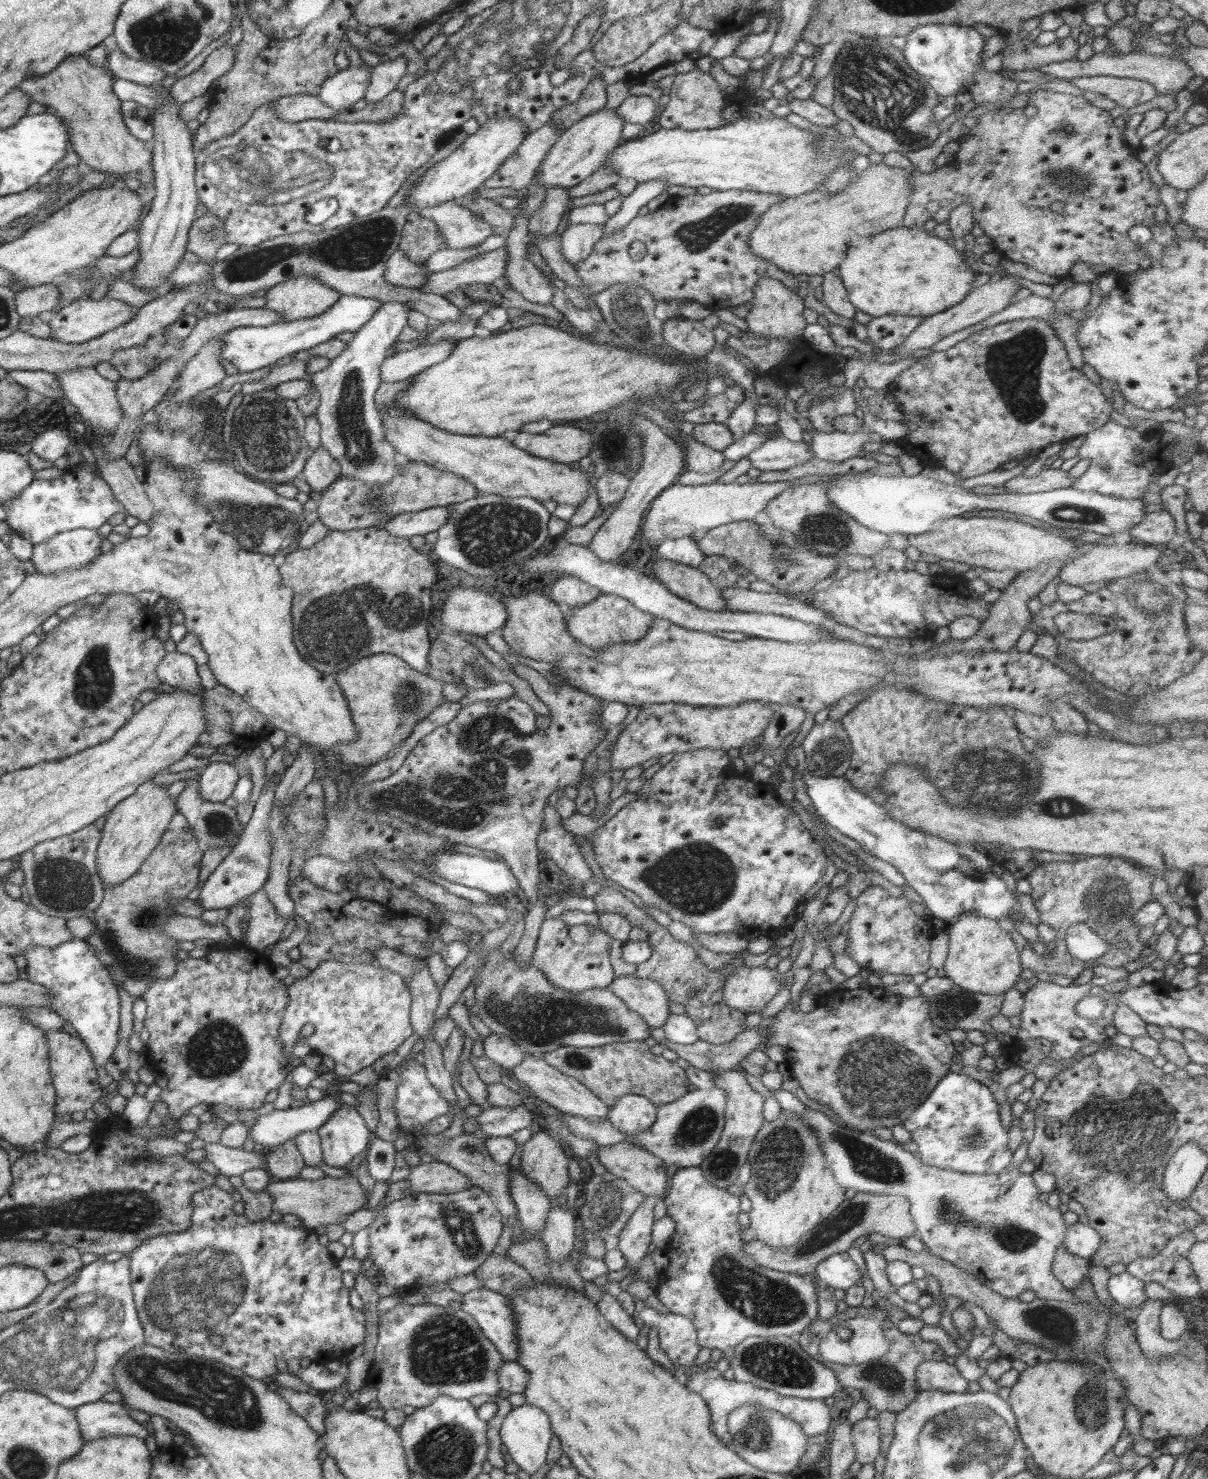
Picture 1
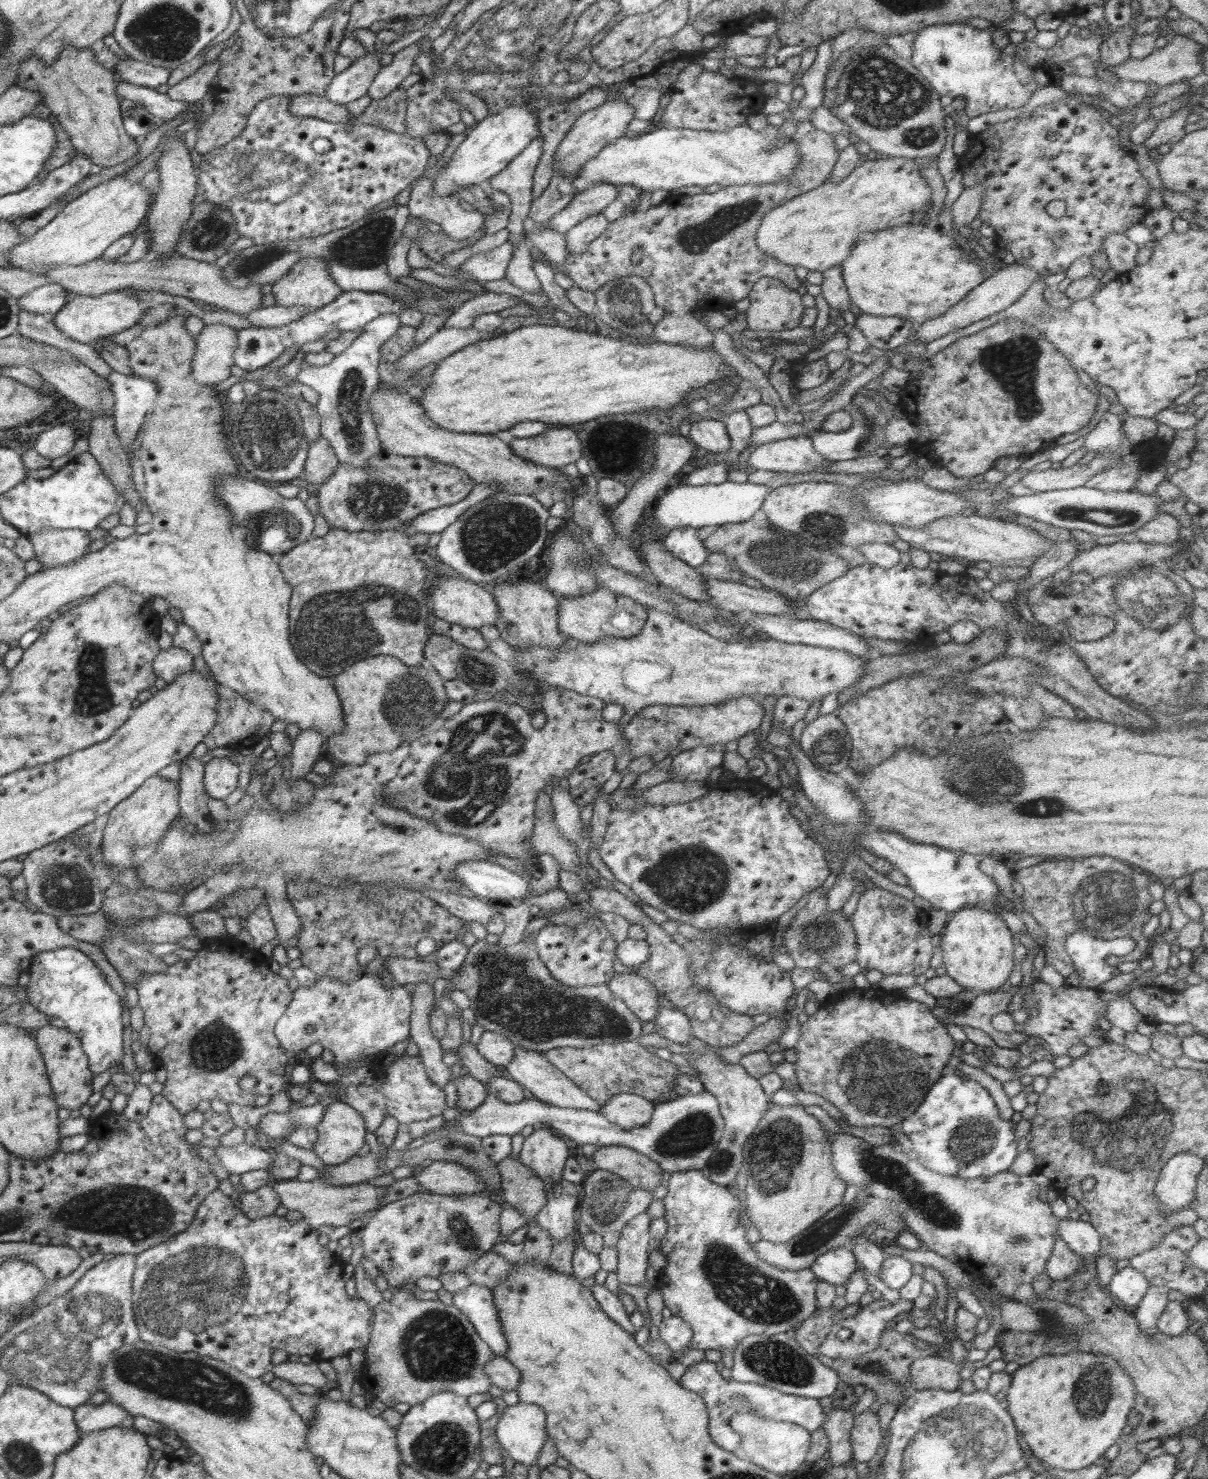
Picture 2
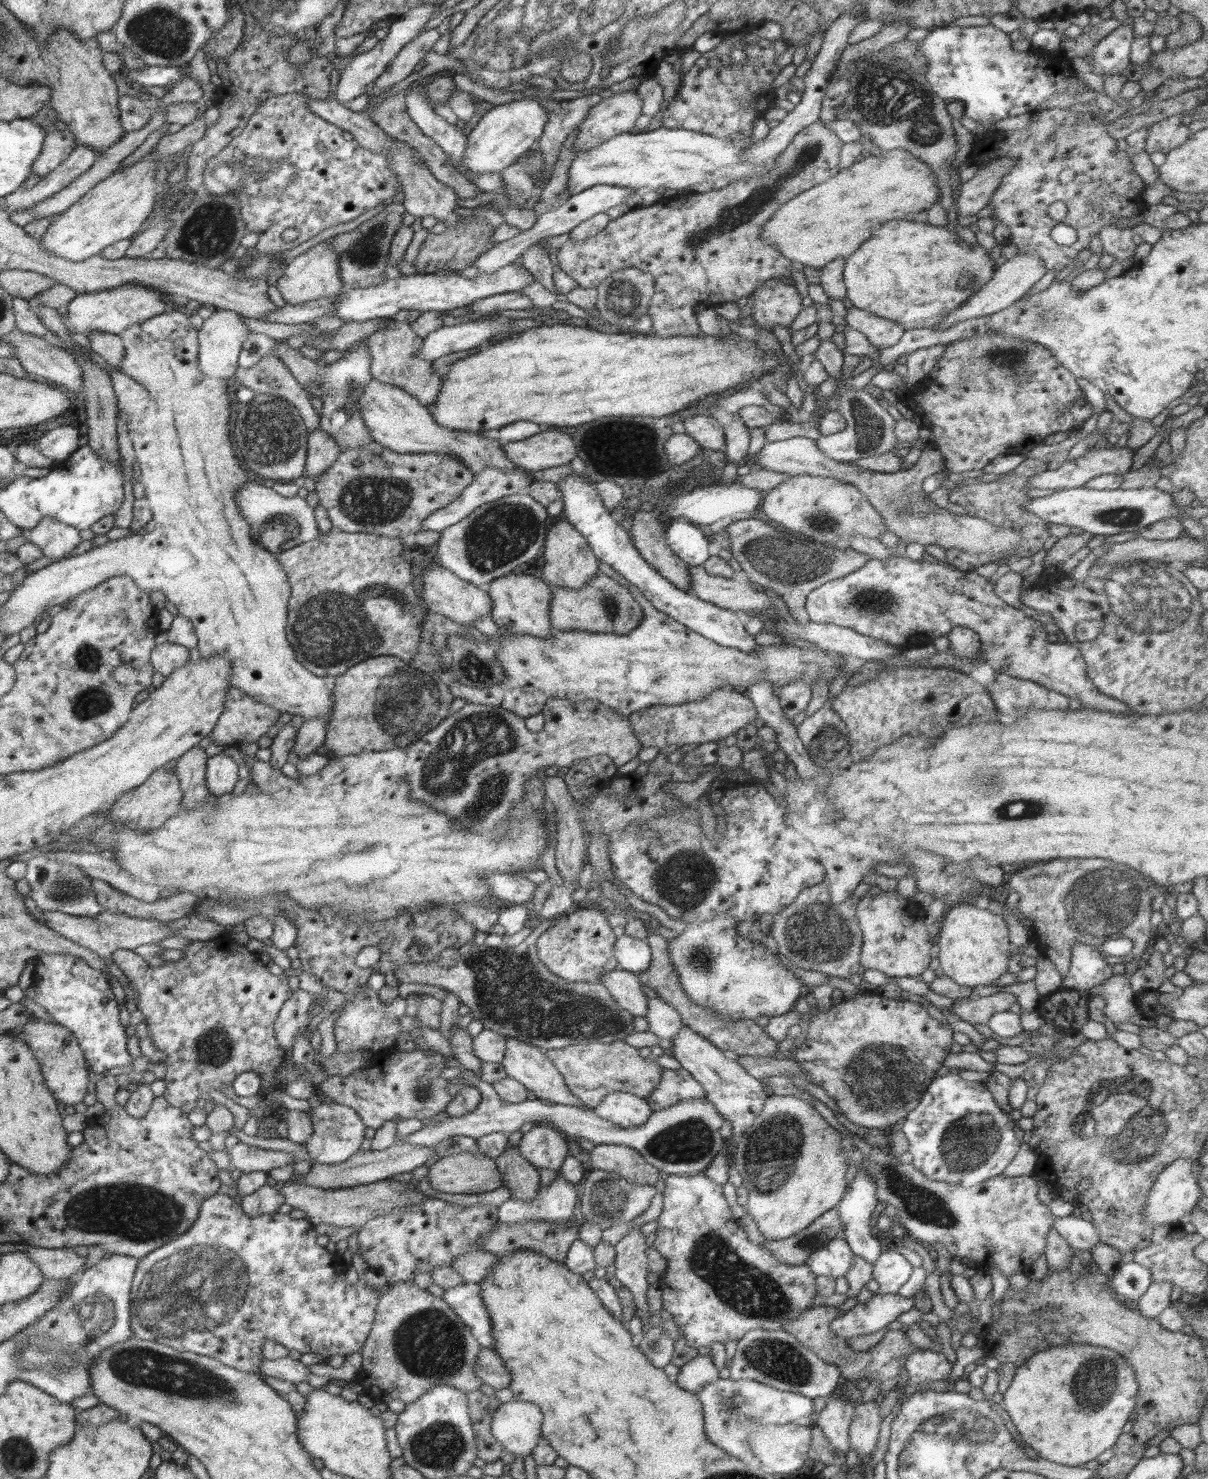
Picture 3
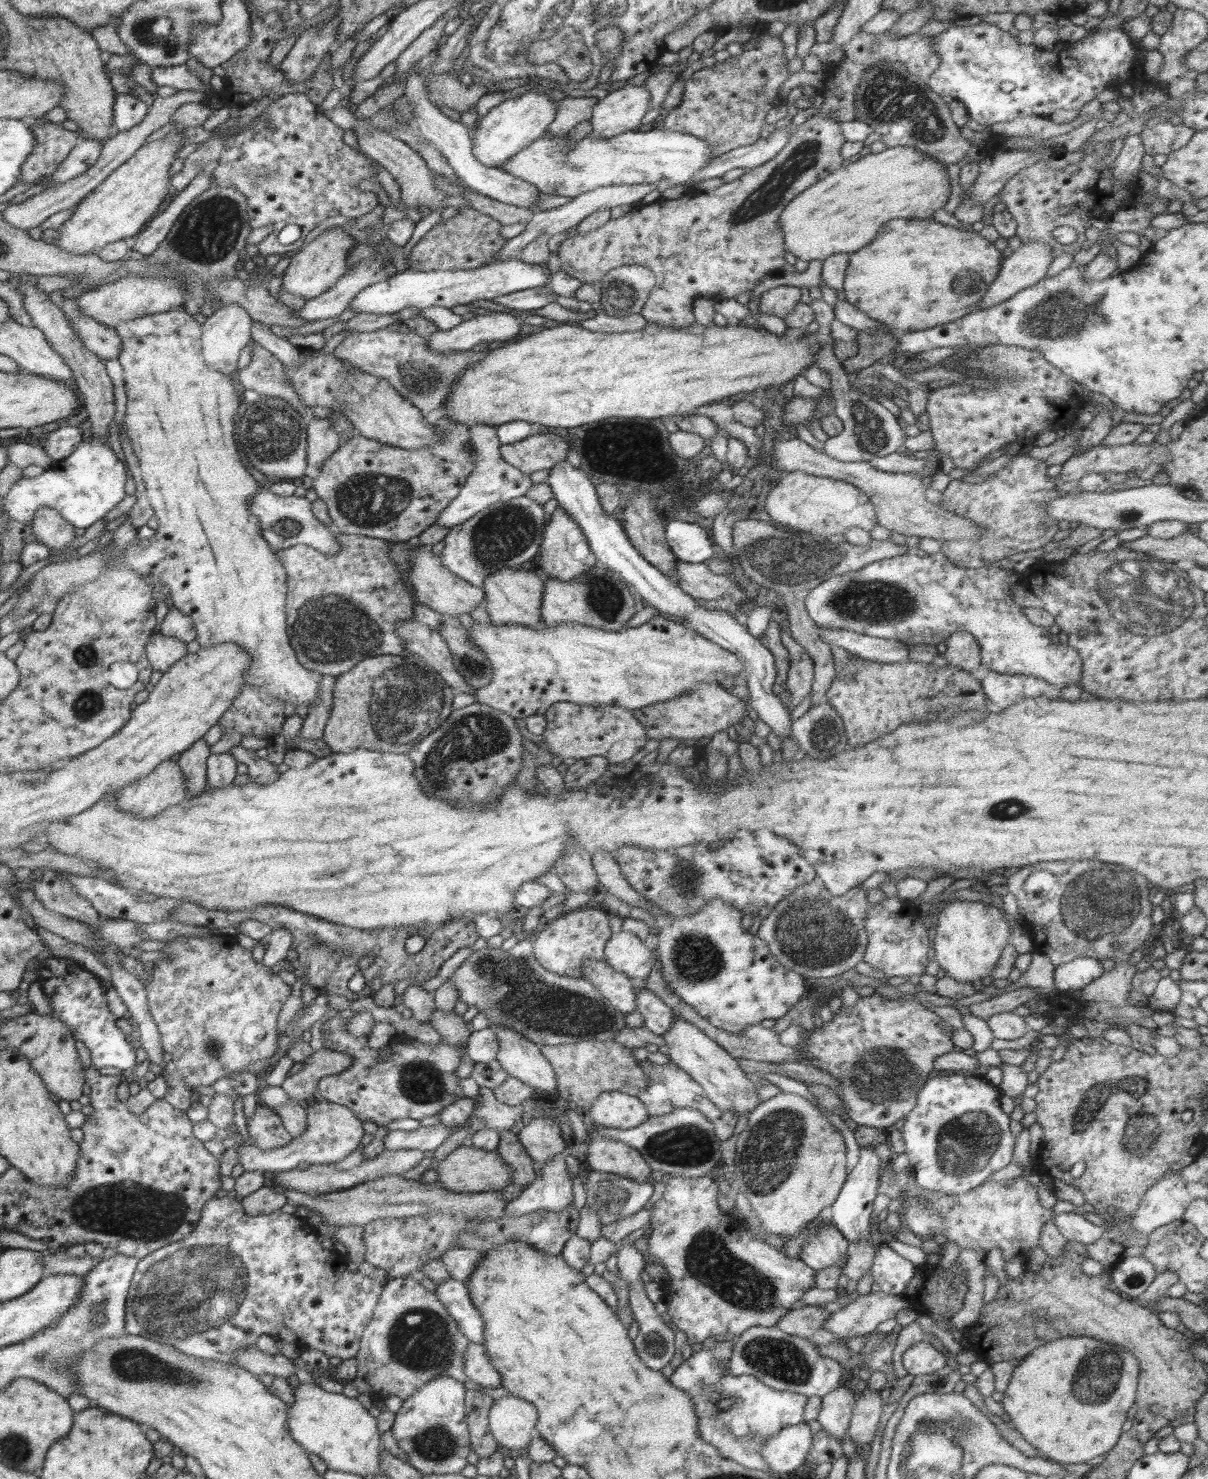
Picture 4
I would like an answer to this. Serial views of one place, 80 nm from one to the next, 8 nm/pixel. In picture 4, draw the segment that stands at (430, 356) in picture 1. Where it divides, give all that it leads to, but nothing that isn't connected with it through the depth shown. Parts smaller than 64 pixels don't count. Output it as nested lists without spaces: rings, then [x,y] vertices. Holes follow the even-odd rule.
[[[510,313],[474,315],[451,330],[438,330],[428,337],[428,348],[435,353],[470,351],[474,346],[520,337],[519,318]]]

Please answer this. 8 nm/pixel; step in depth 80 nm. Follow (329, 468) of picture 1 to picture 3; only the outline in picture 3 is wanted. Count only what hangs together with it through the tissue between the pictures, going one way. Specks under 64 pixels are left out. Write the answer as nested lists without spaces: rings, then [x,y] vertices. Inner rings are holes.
[[[320,427],[307,436],[307,455],[305,470],[309,477],[317,479],[322,476],[341,453],[341,446]]]

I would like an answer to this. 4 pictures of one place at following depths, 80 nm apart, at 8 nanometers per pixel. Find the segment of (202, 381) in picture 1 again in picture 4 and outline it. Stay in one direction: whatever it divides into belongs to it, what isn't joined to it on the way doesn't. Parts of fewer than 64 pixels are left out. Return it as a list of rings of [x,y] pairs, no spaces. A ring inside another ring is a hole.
[[[238,303],[223,304],[216,309],[211,316],[207,317],[206,322],[201,325],[201,351],[204,362],[214,370],[222,371],[227,375],[237,370],[240,353],[245,346],[248,346],[253,341],[251,334],[252,324],[253,322],[247,310]]]

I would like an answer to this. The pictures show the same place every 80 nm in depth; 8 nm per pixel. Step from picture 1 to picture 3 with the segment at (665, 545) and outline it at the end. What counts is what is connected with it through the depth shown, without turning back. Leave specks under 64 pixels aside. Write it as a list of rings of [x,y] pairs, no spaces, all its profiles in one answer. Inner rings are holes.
[[[672,521],[665,525],[668,544],[678,558],[691,566],[703,565],[710,556],[708,539],[700,527],[686,521]]]

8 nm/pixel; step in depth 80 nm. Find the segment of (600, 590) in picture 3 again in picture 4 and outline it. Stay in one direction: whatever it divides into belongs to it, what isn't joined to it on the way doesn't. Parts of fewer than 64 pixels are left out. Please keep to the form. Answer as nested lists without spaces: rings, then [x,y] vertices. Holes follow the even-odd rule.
[[[600,562],[568,582],[556,577],[543,576],[543,578],[541,618],[548,626],[556,626],[561,622],[575,622],[597,629],[618,632],[626,628],[625,624],[641,608],[638,598],[621,579],[621,576]]]

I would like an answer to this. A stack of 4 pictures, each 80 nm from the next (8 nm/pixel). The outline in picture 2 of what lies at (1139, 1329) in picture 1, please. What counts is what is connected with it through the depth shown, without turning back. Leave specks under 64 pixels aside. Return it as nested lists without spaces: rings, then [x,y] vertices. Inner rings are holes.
[[[1150,1286],[1148,1294],[1137,1307],[1134,1316],[1138,1321],[1139,1327],[1153,1337],[1157,1332],[1157,1322],[1169,1302],[1166,1286]]]

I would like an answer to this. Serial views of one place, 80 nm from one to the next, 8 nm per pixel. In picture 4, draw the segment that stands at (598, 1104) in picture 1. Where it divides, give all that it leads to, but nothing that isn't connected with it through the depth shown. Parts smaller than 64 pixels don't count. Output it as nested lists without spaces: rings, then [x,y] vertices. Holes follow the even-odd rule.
[[[508,1027],[492,1028],[498,1039],[496,1060],[508,1075],[525,1082],[548,1096],[558,1096],[554,1069],[540,1052],[539,1045]]]

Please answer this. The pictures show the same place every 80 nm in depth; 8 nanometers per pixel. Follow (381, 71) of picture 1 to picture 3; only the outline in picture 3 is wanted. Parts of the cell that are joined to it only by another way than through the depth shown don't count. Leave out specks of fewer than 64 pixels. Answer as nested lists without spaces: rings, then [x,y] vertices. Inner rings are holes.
[[[437,29],[422,31],[403,46],[388,69],[375,80],[372,96],[382,94],[397,82],[408,78],[414,71],[414,66],[426,56],[426,53],[438,42],[439,37],[440,33]]]

